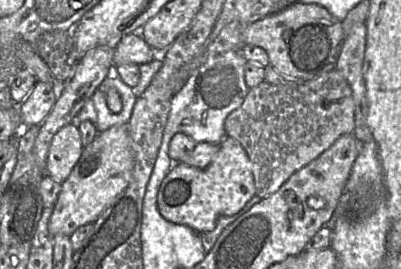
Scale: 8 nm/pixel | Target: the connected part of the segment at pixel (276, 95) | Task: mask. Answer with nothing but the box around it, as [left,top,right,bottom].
[224,68,355,198]

